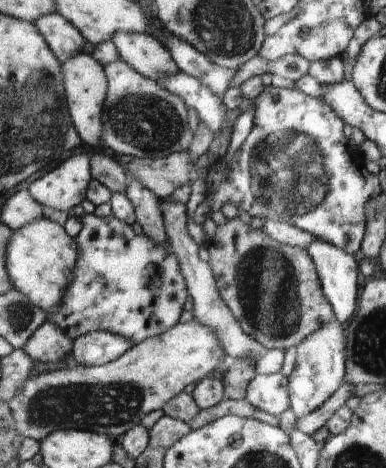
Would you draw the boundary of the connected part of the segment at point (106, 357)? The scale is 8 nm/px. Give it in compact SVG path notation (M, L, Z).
M96 330L73 341L72 354L81 366L104 365L116 361L135 345L124 336Z

